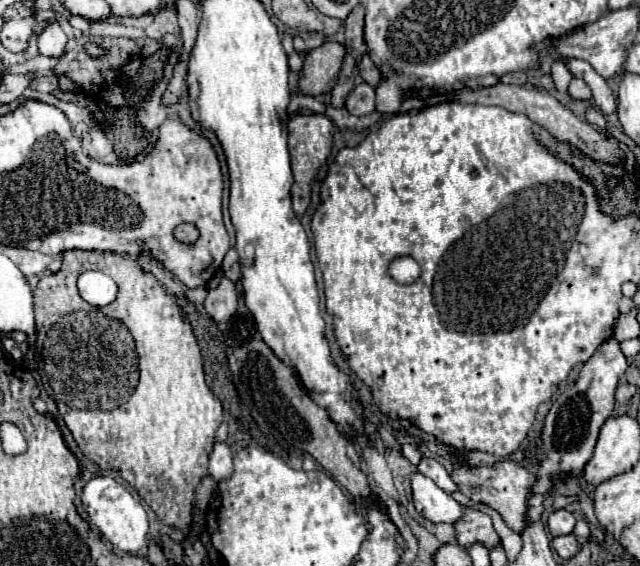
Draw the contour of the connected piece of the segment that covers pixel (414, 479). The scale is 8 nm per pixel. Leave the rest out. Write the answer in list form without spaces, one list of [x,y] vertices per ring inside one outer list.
[[[414,472],[410,476],[412,486],[412,502],[414,508],[434,524],[446,522],[454,524],[462,516],[460,504],[442,488],[438,488],[430,478],[426,478],[420,472]]]

